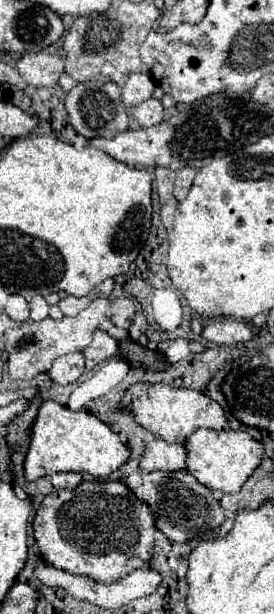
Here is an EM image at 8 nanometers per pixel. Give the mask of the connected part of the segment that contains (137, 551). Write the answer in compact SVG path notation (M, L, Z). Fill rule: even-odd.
M85 480L75 490L73 488L53 490L49 496L41 500L35 512L35 518L33 518L33 536L39 542L39 556L55 568L67 570L71 574L83 574L103 584L123 578L125 574L137 568L145 568L151 548L137 546L141 544L139 542L139 518L137 518L139 504L141 502L119 480L95 480L95 482Z

